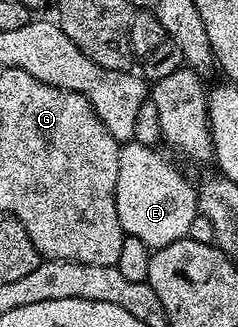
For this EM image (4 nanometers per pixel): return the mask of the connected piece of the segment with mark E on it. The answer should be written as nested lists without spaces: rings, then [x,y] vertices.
[[[137,141],[123,142],[118,152],[118,180],[116,181],[116,213],[123,232],[132,237],[140,237],[144,245],[157,249],[172,245],[172,241],[187,238],[192,229],[192,221],[198,216],[198,187],[190,184],[182,176],[182,171],[170,159],[158,152],[159,148]]]

